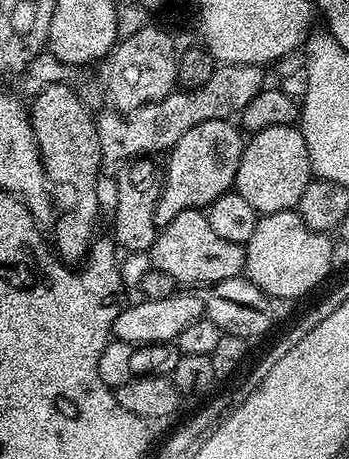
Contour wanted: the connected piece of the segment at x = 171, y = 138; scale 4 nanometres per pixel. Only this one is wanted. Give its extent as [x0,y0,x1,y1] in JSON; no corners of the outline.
[96,64,263,165]

